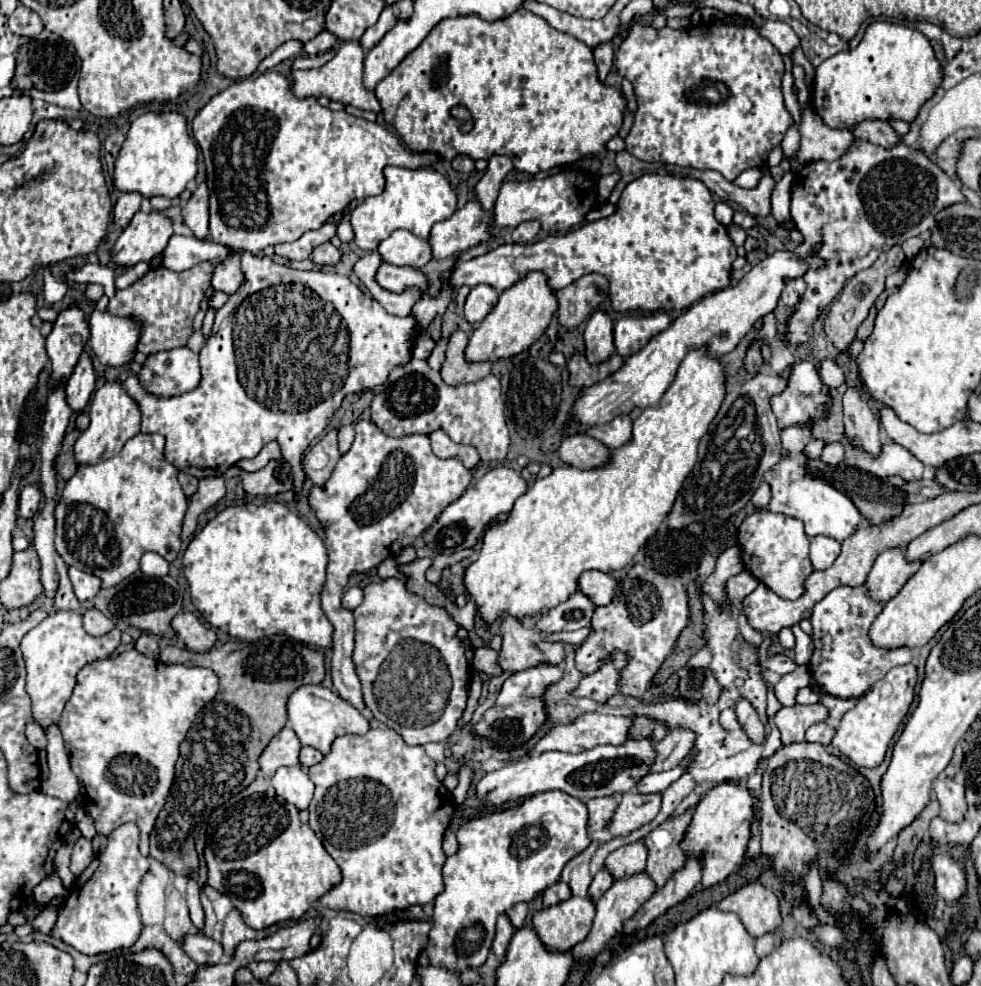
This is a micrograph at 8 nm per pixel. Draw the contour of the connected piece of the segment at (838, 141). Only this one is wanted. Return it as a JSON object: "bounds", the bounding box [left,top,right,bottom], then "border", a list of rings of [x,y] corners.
{"bounds":[794,104,854,164],"border":[[[808,104],[800,110],[800,148],[794,156],[798,164],[806,164],[812,160],[834,160],[846,152],[846,146],[854,140],[850,130],[828,128],[822,118]]]}

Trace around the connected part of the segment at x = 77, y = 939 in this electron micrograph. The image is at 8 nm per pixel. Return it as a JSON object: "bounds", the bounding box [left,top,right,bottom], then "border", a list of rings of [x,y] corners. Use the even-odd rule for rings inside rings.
{"bounds":[50,822,148,956],"border":[[[128,822],[114,830],[108,836],[108,846],[68,888],[68,896],[58,908],[58,920],[50,934],[88,956],[116,948],[130,948],[142,932],[136,896],[148,868],[148,858],[138,850],[138,828]]]}

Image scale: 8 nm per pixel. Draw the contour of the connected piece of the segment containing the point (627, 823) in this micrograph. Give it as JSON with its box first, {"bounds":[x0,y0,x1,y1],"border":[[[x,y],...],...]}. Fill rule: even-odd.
{"bounds":[610,794,662,836],"border":[[[624,794],[618,810],[610,822],[610,832],[614,836],[622,836],[628,834],[644,824],[648,824],[650,820],[654,820],[654,816],[660,812],[660,802],[662,802],[662,794]]]}

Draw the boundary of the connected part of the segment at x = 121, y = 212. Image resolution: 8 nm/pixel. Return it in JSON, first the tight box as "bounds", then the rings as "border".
{"bounds":[114,192,142,228],"border":[[[124,192],[120,194],[116,206],[114,206],[114,224],[120,228],[126,228],[132,220],[132,216],[140,210],[142,196],[138,192]]]}

